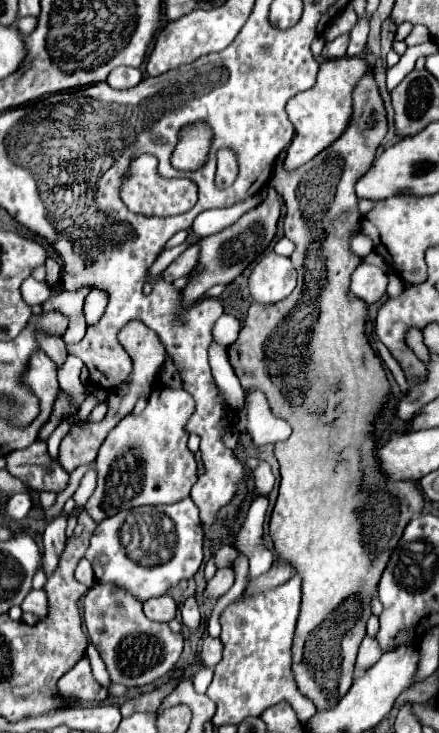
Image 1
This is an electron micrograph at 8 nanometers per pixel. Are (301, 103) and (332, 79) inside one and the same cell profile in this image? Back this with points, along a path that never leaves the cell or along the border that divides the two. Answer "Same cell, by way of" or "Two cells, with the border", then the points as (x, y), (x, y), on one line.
Same cell, by way of (318, 95)

